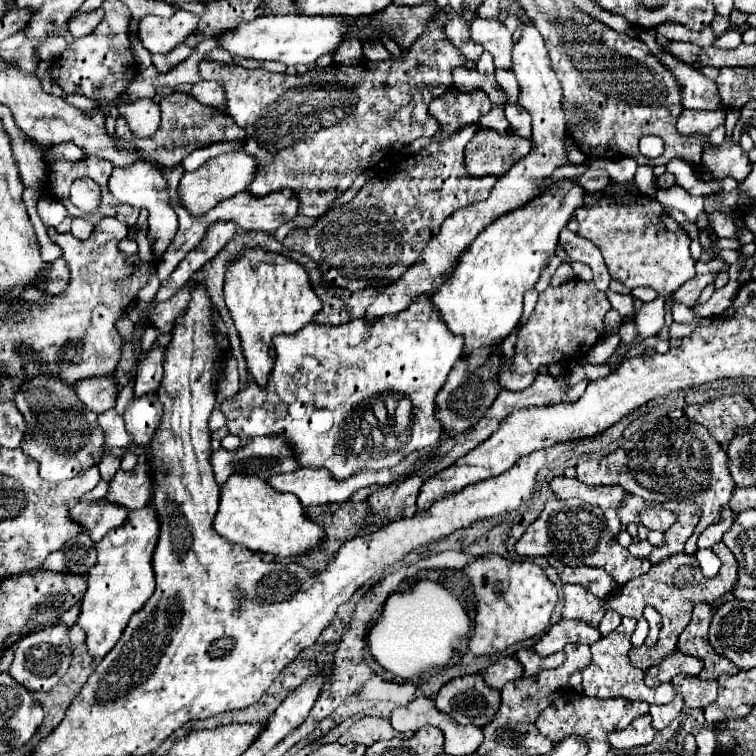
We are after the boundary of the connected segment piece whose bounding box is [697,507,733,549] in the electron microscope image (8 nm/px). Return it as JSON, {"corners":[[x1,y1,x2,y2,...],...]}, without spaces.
{"corners":[[725,507,725,509,723,509,723,519,721,519,717,525,711,525,711,527,707,527,707,529,703,531,703,535,699,537,697,547,703,549,703,547,713,547,715,543,719,543,721,537,723,537,723,533,729,531,731,523,733,523,733,511,731,511,729,507]]}

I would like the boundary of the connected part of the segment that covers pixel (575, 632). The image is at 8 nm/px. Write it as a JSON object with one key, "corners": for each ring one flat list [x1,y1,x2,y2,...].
{"corners":[[561,619,559,623,555,623,537,643,535,643,535,651,545,657,545,655,553,655,557,651,561,651,567,643,595,643,601,638,598,628,589,627,583,621,569,621,569,619]]}

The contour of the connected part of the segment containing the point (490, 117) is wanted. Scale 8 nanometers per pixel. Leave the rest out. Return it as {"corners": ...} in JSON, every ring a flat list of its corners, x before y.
{"corners":[[494,104,491,110,480,119,479,125,493,129,500,134,511,134,512,128,507,123,507,119,505,119,504,108,503,104]]}

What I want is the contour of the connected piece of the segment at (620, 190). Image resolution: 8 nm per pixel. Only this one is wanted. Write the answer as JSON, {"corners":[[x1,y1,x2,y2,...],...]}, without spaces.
{"corners":[[633,181,587,193,585,205,577,209,575,217,579,221,577,235,593,241,601,249,611,277,629,289,651,287,665,297,695,275,695,261,689,253,691,239,679,223,671,219,659,203,647,199]]}

